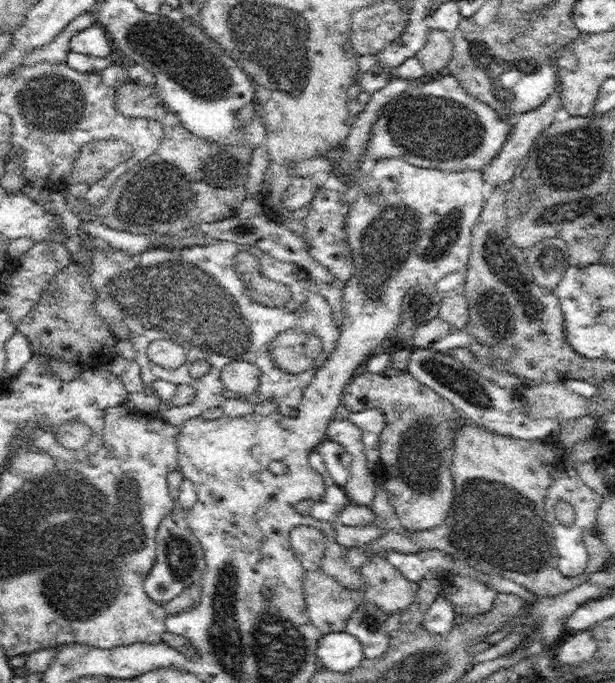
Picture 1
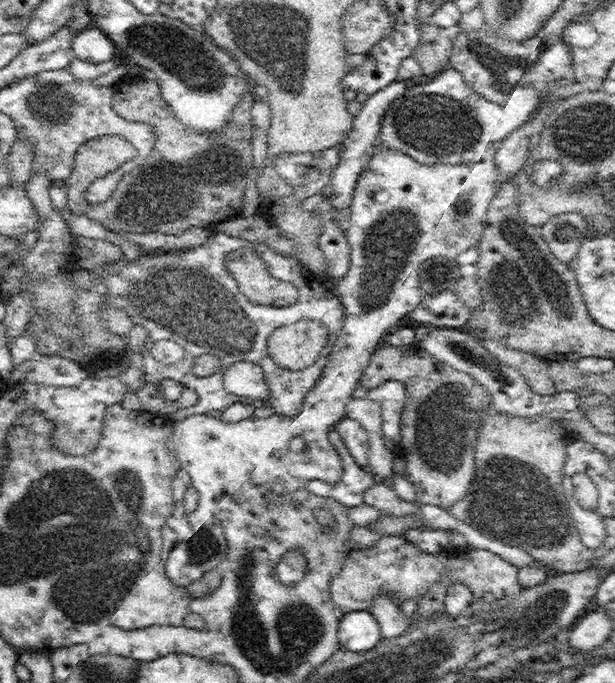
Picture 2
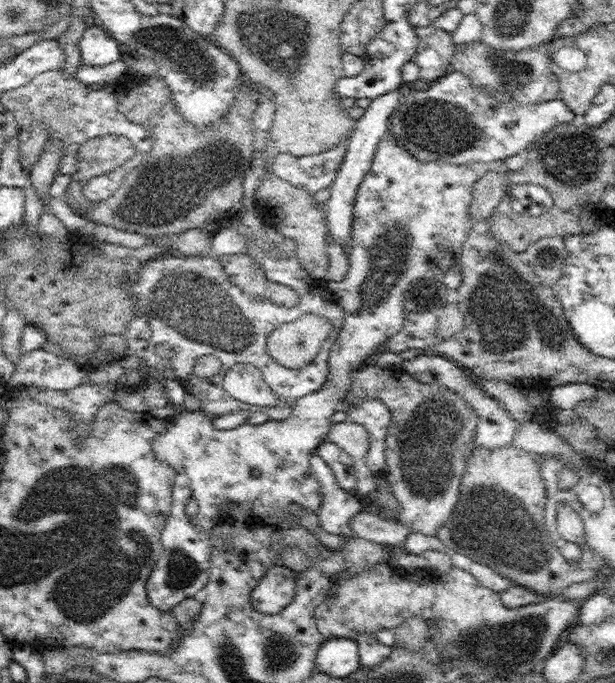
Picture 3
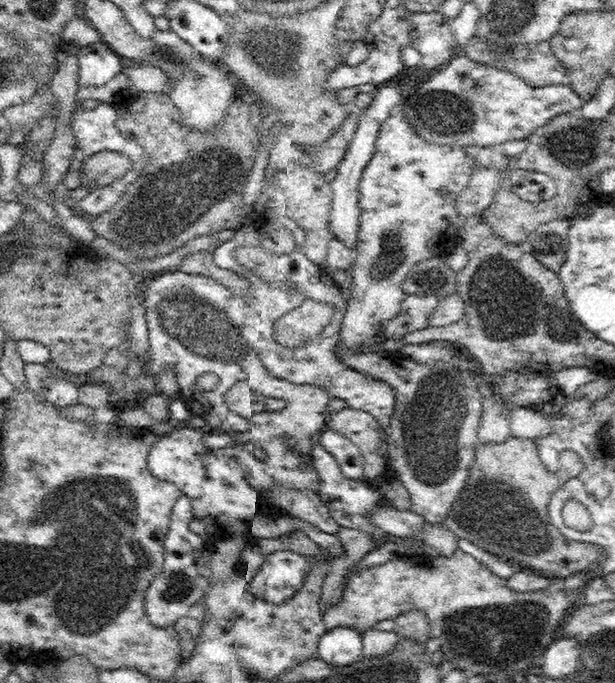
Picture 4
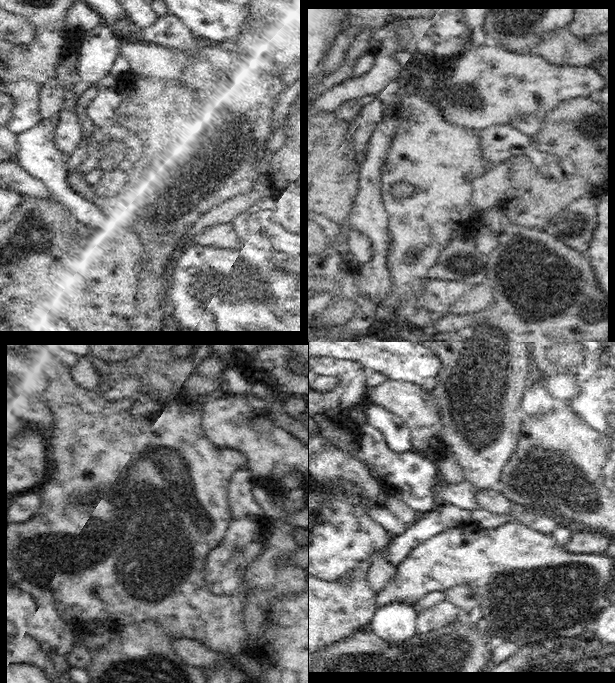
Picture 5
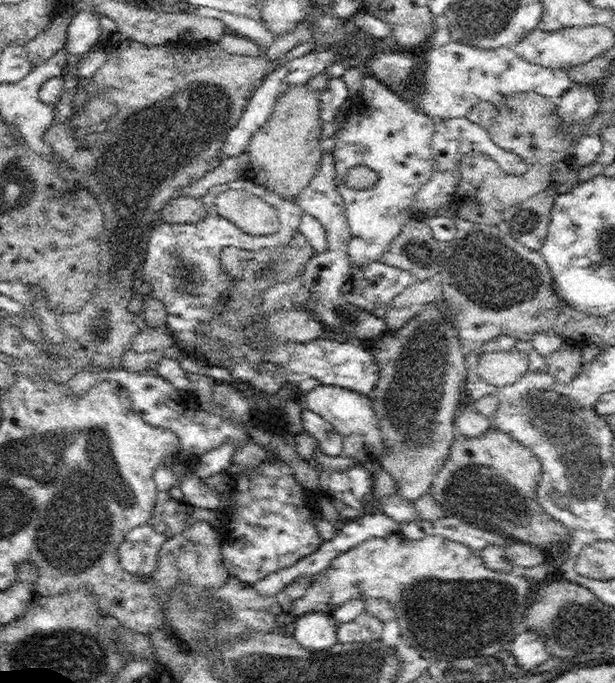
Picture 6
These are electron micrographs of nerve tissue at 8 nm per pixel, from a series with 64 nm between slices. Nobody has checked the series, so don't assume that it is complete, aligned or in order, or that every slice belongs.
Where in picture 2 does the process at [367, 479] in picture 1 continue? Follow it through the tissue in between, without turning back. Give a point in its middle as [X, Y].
[369, 413]

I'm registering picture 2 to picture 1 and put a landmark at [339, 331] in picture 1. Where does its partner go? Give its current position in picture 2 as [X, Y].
[340, 329]

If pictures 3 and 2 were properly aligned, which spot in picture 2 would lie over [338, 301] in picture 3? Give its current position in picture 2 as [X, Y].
[339, 299]

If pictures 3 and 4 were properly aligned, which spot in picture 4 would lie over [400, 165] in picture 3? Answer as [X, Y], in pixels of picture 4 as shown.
[402, 151]

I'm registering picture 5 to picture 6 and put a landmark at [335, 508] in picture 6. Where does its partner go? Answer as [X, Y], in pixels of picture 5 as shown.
[407, 503]

